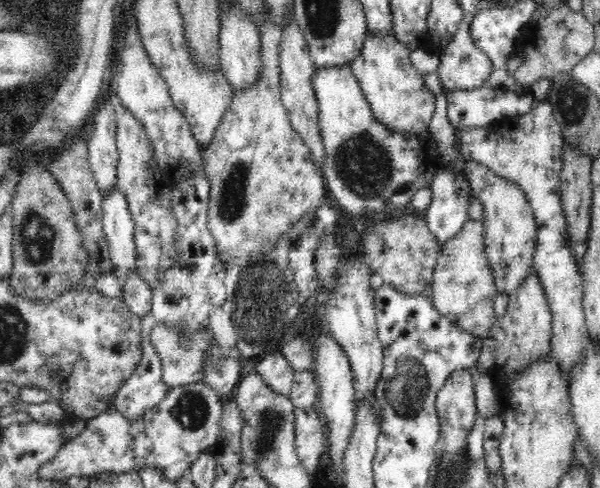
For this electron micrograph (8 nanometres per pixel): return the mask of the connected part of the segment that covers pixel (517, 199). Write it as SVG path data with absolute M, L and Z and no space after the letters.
M465 160L463 172L471 186L472 195L484 208L484 250L492 267L498 293L510 294L529 275L533 266L537 224L526 193L518 184L498 176L485 164Z

